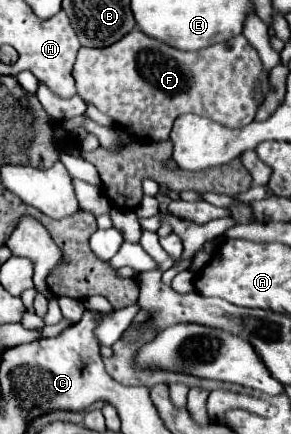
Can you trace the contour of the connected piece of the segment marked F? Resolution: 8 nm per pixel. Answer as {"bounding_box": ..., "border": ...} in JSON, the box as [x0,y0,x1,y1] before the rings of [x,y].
{"bounding_box":[72,29,264,141],"border":[[[134,29],[118,43],[104,49],[80,49],[78,59],[72,71],[76,79],[78,95],[94,105],[98,111],[112,117],[120,127],[132,129],[138,137],[148,137],[144,141],[162,141],[168,137],[178,115],[194,113],[204,115],[212,121],[224,123],[230,129],[244,127],[254,121],[256,109],[260,105],[256,85],[264,77],[264,65],[258,57],[258,51],[246,41],[244,35],[232,37],[226,43],[212,45],[198,53],[188,53],[180,49],[172,49],[162,41],[154,41],[146,37],[146,33]]]}

